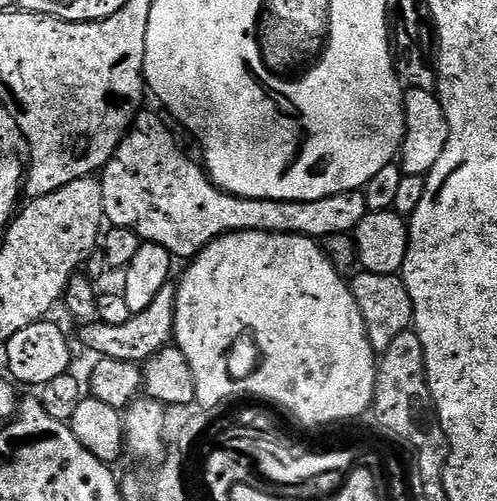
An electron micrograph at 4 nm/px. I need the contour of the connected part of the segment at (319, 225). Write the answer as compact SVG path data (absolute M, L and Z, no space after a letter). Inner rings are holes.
M147 110L137 112L128 131L121 138L118 150L114 150L110 162L99 177L105 221L111 227L135 232L141 241L165 247L177 261L188 262L212 240L231 232L273 232L323 238L330 234L355 233L362 218L369 213L366 198L360 190L334 194L317 200L267 200L235 196L223 192L197 161L196 164L184 153L183 146L176 141L175 134L164 125L164 120L158 113Z

